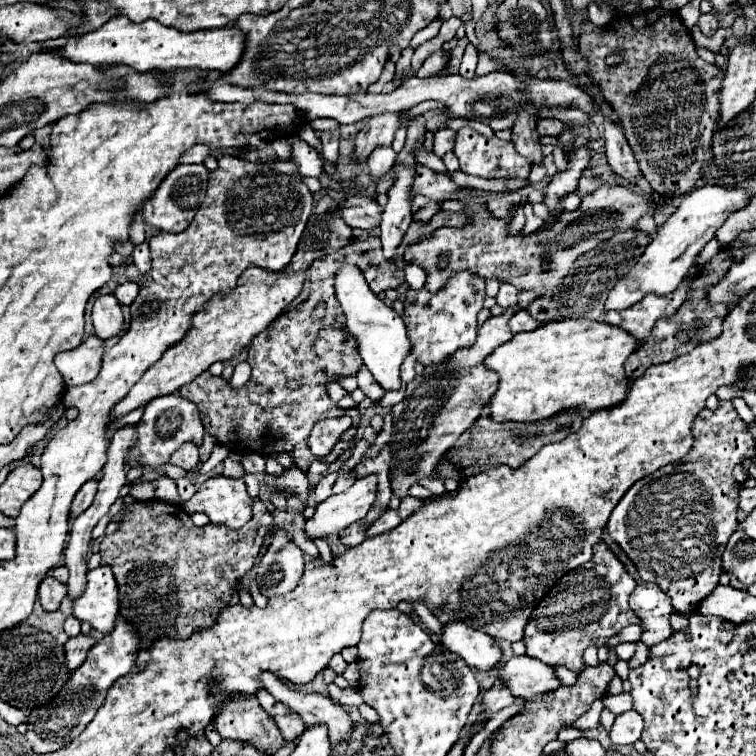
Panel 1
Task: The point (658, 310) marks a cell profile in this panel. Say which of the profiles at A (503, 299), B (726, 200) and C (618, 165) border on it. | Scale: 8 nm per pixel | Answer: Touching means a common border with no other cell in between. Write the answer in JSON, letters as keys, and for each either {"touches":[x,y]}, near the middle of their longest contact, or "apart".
{"A":"apart","B":{"touches":[644,297]},"C":"apart"}

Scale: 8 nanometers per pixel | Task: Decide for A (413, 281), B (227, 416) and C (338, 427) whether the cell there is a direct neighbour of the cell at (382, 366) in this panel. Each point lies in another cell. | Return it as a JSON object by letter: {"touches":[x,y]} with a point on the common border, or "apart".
{"A":"apart","B":{"touches":[364,278]},"C":"apart"}

